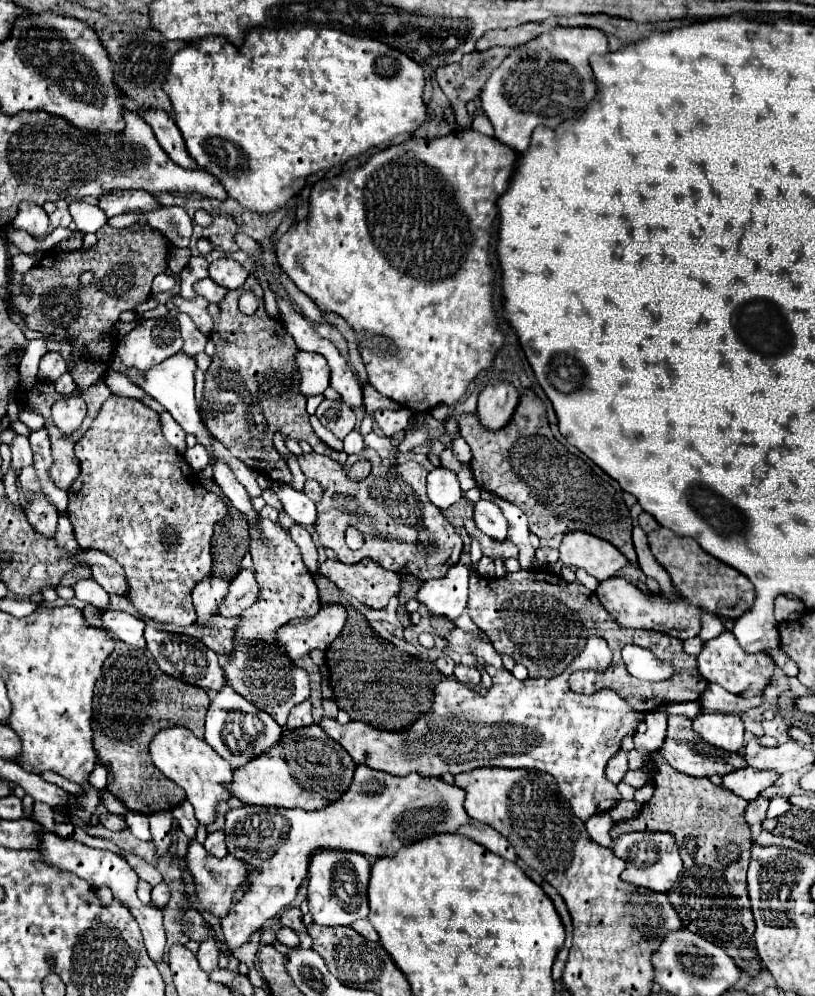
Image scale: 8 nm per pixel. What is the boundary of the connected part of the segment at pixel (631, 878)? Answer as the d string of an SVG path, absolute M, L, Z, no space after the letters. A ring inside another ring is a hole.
M625 833L619 839L611 839L605 843L619 859L623 859L627 863L621 879L627 881L629 885L635 887L645 887L651 889L655 893L667 893L671 889L671 885L677 881L683 863L679 857L679 847L675 843L675 837L671 833Z

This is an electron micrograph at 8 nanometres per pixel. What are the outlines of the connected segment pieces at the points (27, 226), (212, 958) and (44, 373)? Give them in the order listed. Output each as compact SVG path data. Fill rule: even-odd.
M21 203L19 213L13 221L15 229L23 229L31 235L41 235L49 227L49 217L43 211L43 207L35 207L33 203Z
M209 933L207 939L201 943L199 947L199 953L197 953L197 959L201 963L201 967L211 973L215 967L217 967L217 957L219 957L219 951L217 951L217 945L215 945L215 935Z
M45 353L45 355L41 357L41 365L39 365L39 379L55 381L55 379L59 379L65 371L67 371L65 359L63 359L59 353Z

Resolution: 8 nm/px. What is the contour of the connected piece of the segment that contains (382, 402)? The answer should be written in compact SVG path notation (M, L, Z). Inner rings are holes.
M361 381L361 387L363 387L363 395L365 395L365 411L367 413L373 413L377 409L391 409L391 411L397 411L399 405L395 401L391 401L389 397L383 397L375 387L371 387L369 383L363 383Z

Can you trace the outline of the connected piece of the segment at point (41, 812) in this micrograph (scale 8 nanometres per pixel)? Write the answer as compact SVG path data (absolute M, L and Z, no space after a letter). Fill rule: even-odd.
M35 802L33 815L35 821L43 825L47 831L57 833L54 827L55 821L53 819L53 808L42 802Z

